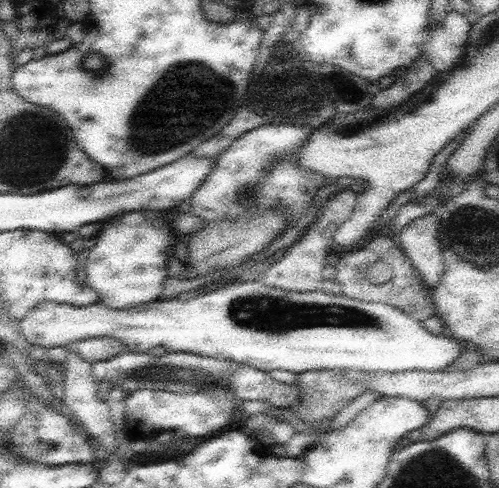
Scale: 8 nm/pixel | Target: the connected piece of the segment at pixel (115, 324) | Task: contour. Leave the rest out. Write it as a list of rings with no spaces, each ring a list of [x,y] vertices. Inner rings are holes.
[[[260,278],[254,281],[246,281],[245,283],[231,282],[228,287],[213,290],[210,288],[206,293],[199,295],[196,299],[191,301],[182,301],[181,299],[172,299],[170,301],[160,300],[152,304],[144,306],[131,307],[130,309],[110,309],[100,302],[95,302],[88,307],[74,307],[66,303],[60,304],[55,302],[42,302],[38,304],[24,319],[19,321],[23,338],[33,345],[38,344],[44,349],[50,347],[62,347],[68,344],[77,344],[84,341],[84,339],[92,339],[94,337],[113,337],[120,340],[126,347],[128,352],[131,353],[147,353],[151,352],[155,347],[166,347],[168,354],[184,352],[186,354],[199,354],[205,357],[214,357],[221,359],[233,360],[235,362],[246,364],[256,370],[272,373],[278,369],[283,371],[292,371],[293,373],[306,373],[312,369],[338,369],[338,371],[360,370],[362,372],[408,372],[408,371],[444,371],[450,367],[452,363],[456,363],[467,347],[458,341],[449,332],[442,332],[441,334],[432,334],[426,330],[424,324],[418,321],[413,315],[408,315],[399,307],[392,307],[382,303],[367,303],[359,301],[358,299],[350,298],[346,295],[332,295],[332,293],[324,293],[324,291],[306,291],[306,293],[298,293],[298,291],[282,291],[276,287],[268,287]]]

